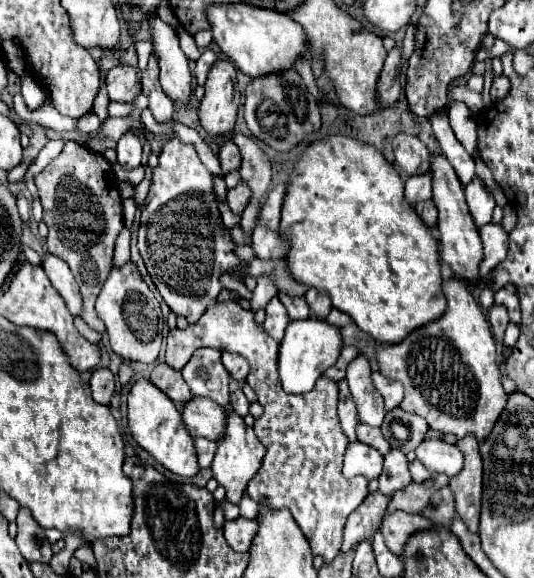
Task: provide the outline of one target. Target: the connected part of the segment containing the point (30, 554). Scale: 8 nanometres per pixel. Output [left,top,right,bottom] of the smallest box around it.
[17,508,53,562]

